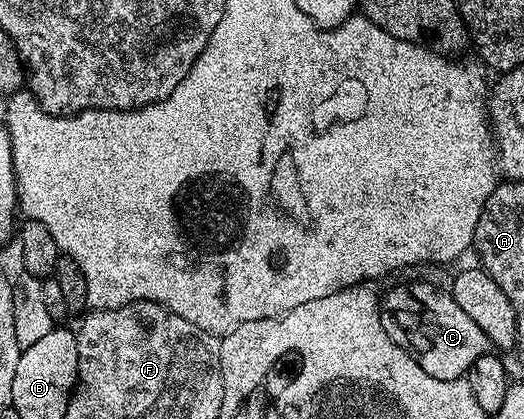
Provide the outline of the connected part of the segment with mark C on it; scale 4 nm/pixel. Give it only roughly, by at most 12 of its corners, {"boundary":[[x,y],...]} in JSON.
{"boundary":[[429,282],[391,287],[383,332],[428,374],[468,372],[487,336]]}

